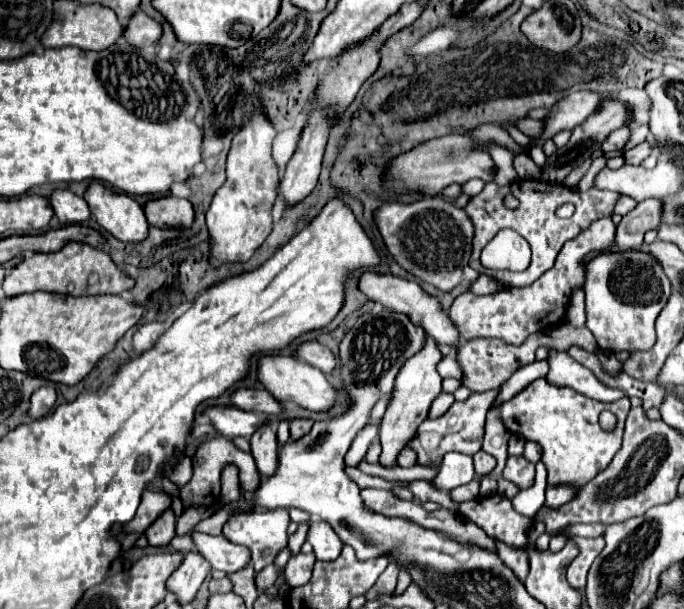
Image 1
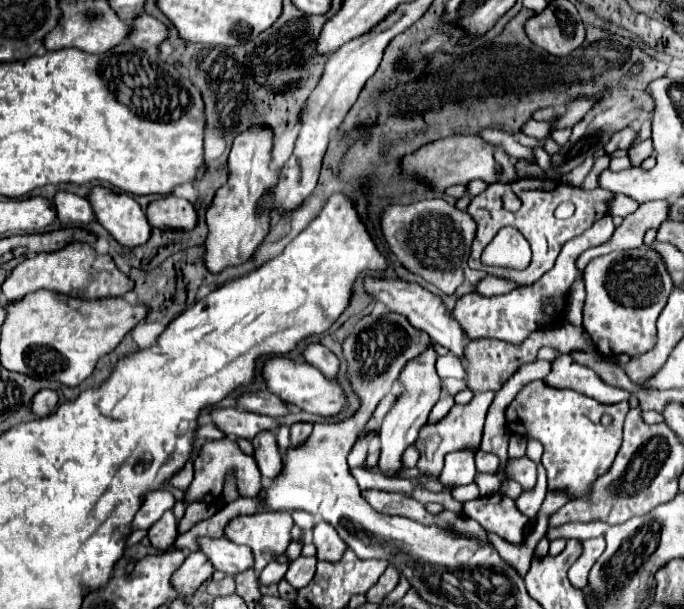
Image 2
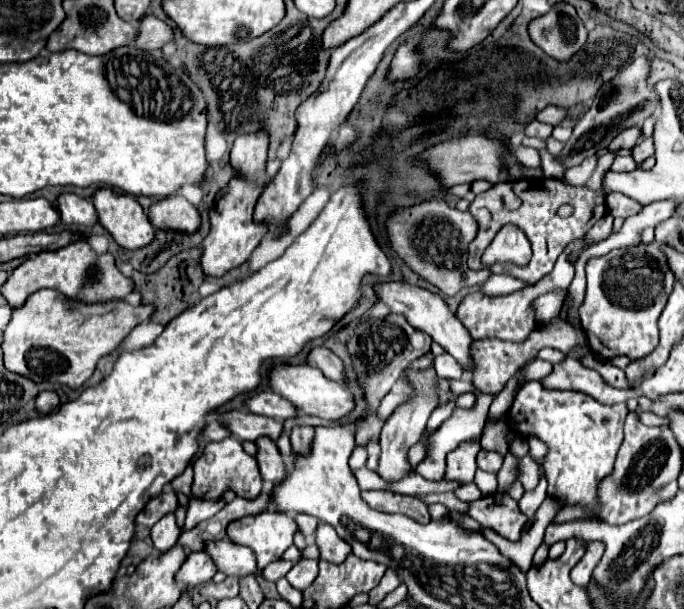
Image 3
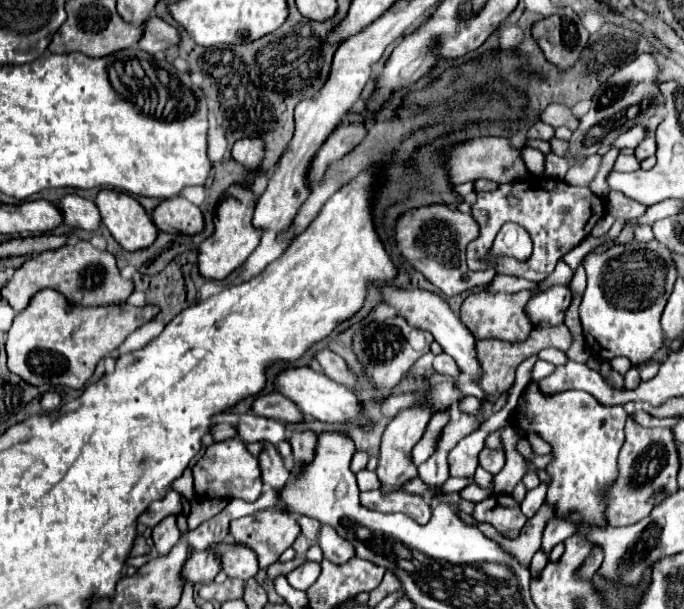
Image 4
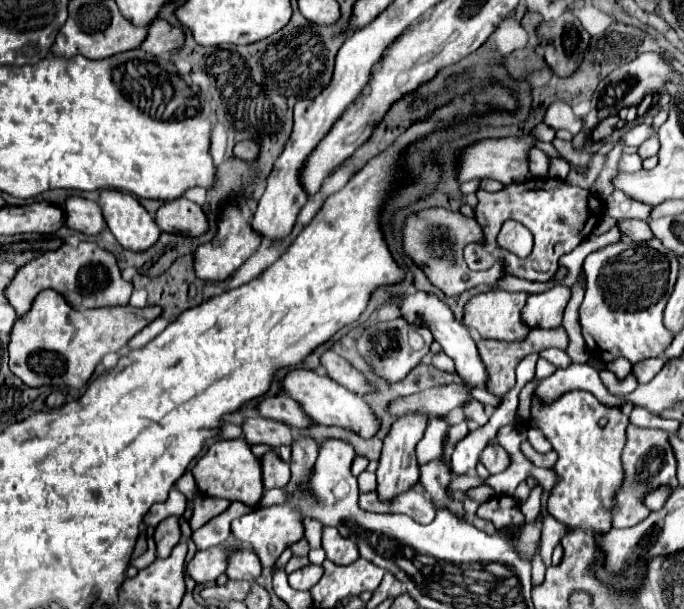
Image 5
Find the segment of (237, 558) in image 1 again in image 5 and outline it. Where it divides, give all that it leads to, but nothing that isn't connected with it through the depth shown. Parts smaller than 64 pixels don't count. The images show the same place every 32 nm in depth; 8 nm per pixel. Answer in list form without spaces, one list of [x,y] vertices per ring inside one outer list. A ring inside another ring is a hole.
[[[244,548],[240,552],[236,552],[236,556],[232,556],[232,560],[228,560],[228,578],[230,580],[256,580],[262,574],[262,564],[256,556],[254,550]]]

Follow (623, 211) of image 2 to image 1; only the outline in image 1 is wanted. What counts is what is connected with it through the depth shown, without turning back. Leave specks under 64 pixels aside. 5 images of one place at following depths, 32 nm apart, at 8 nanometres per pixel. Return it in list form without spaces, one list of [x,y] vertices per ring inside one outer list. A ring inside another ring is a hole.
[[[620,196],[618,198],[618,202],[616,202],[616,206],[614,206],[614,214],[620,214],[620,216],[624,216],[633,210],[637,205],[637,202],[632,199],[628,198],[628,196]]]

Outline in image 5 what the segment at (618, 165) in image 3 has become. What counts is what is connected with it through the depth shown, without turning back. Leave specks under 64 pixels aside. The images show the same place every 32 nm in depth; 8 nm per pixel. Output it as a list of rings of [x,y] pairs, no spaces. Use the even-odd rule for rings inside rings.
[[[624,152],[620,160],[620,170],[622,172],[636,172],[642,168],[642,158],[636,152]]]

